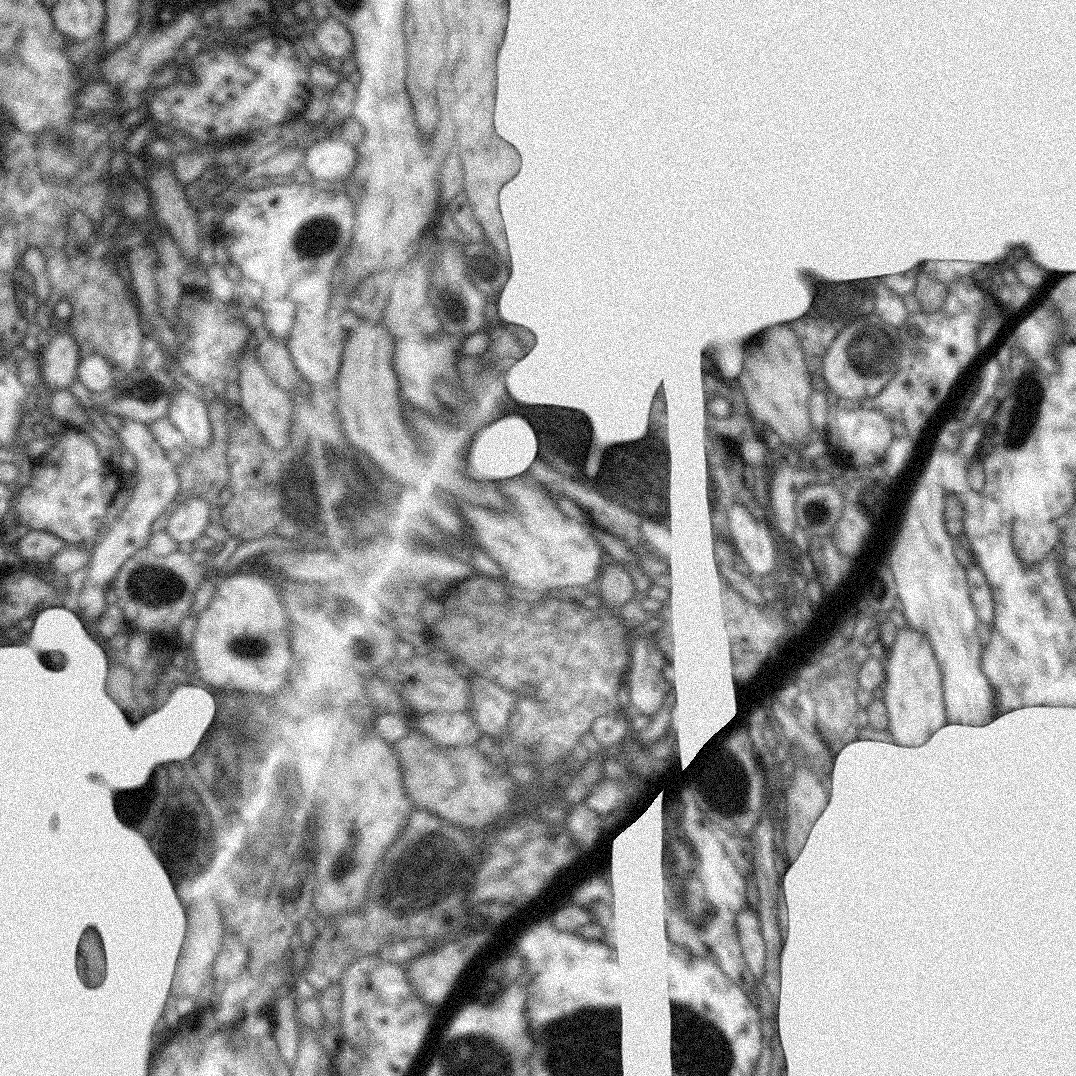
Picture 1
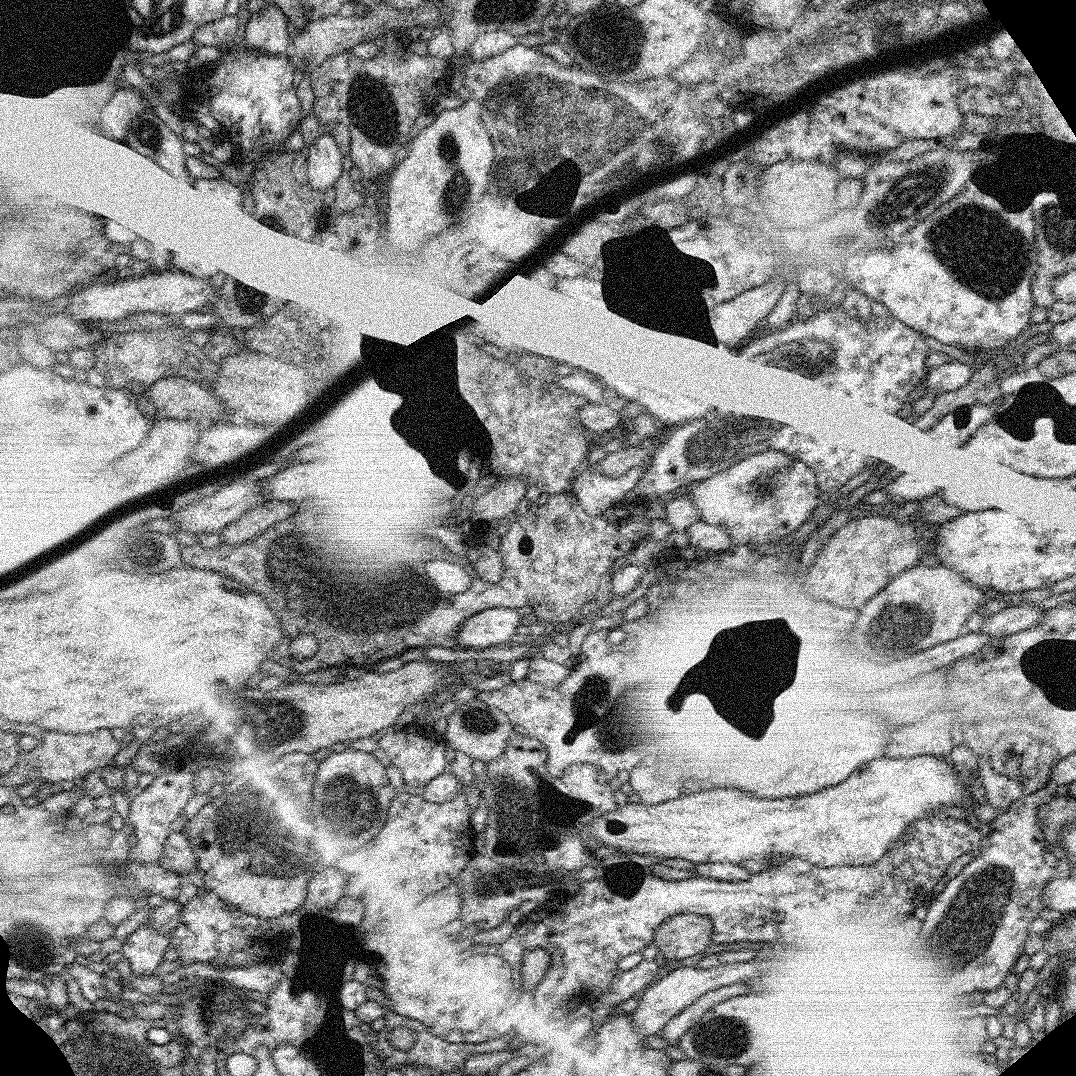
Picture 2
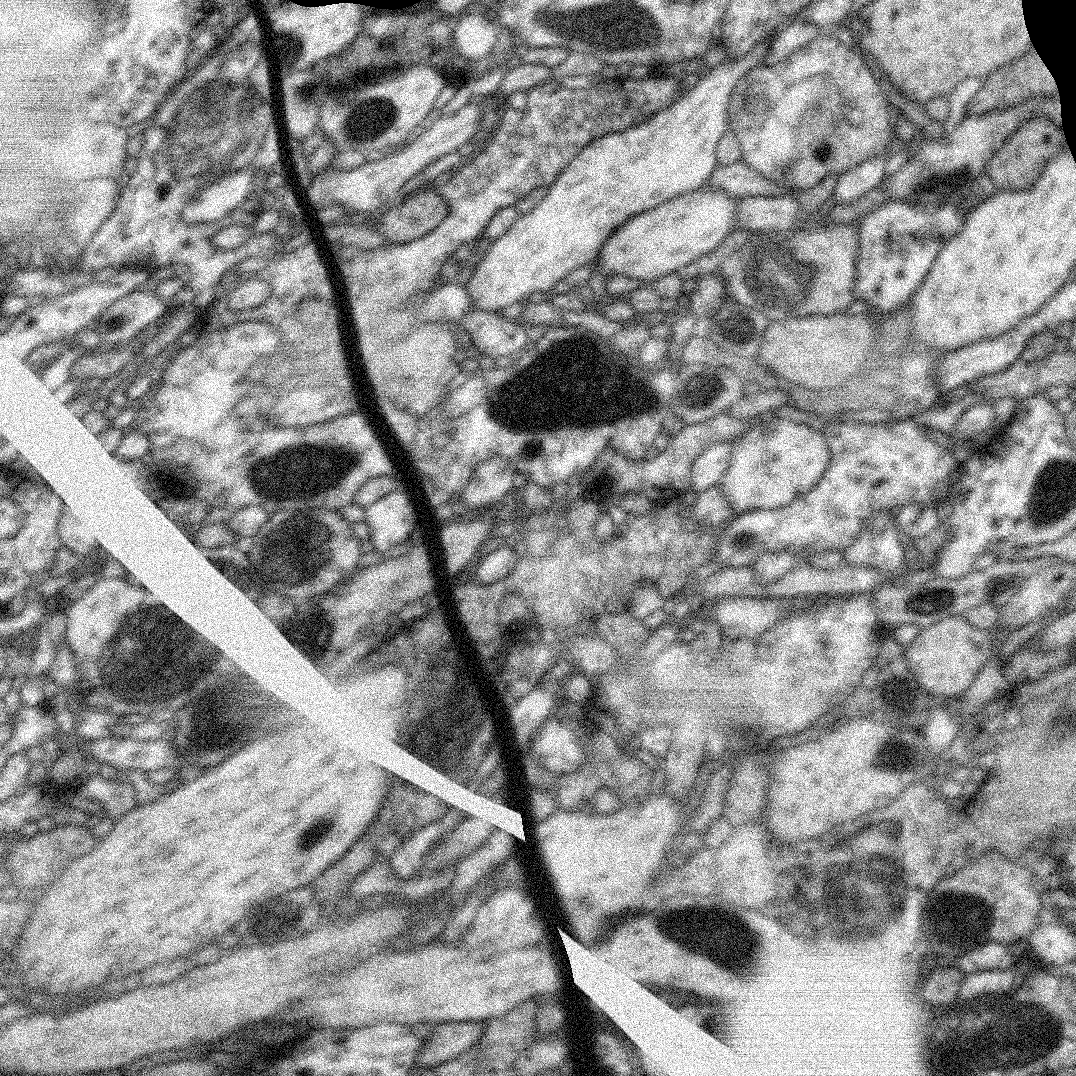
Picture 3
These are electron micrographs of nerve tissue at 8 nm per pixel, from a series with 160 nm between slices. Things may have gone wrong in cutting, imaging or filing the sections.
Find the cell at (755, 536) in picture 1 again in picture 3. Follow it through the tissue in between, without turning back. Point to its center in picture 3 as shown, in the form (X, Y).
(493, 567)

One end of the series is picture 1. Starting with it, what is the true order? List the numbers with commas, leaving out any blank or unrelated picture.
1, 2, 3

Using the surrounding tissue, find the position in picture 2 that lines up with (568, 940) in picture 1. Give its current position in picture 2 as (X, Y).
(870, 283)

